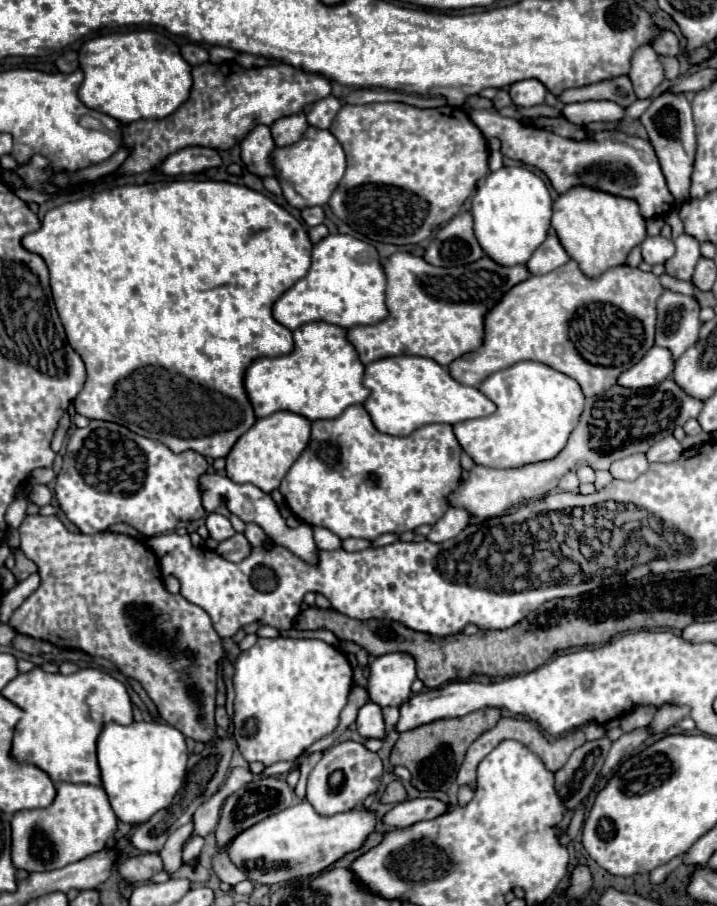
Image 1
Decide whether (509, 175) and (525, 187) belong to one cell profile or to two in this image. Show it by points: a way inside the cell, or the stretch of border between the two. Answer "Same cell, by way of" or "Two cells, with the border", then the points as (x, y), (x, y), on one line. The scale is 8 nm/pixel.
Same cell, by way of (520, 177)

